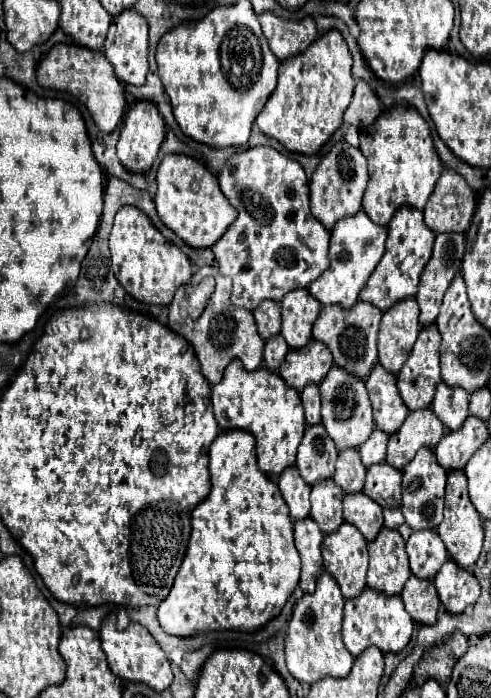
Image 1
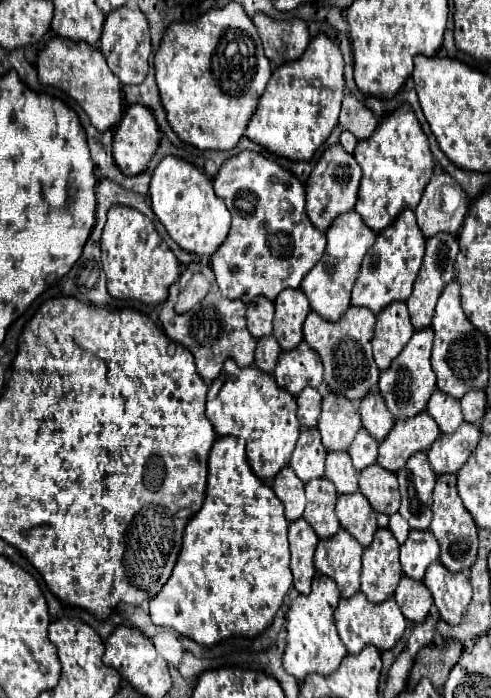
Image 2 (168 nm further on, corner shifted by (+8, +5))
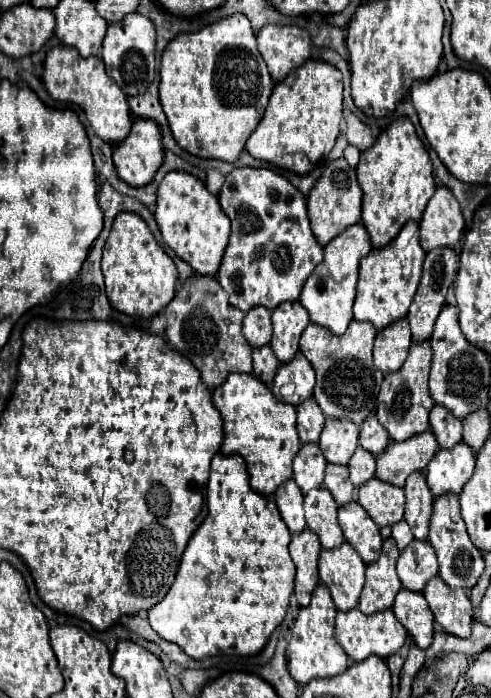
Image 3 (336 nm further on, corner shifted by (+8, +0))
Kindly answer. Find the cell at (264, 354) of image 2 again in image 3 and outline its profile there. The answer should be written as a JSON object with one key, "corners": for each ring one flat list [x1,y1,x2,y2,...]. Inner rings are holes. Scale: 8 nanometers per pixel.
{"corners":[[264,345,264,347,256,347,254,349,254,375,266,383,266,385,272,385,272,379,276,375,276,369,278,369,280,361,276,359,274,351,270,349,270,345]]}

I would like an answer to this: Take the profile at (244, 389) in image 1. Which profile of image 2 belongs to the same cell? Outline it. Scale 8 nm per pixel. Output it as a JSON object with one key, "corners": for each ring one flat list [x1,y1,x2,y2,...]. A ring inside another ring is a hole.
{"corners":[[232,358,224,362,222,374,210,384,206,416,216,434,244,438,246,458,252,472,262,480,272,480,284,466,288,466,294,444,300,434,296,418,296,400,286,390,280,390,272,376,256,370,256,366,240,368]]}

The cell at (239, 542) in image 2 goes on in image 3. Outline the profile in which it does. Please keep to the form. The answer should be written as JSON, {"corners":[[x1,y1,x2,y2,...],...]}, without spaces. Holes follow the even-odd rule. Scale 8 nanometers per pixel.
{"corners":[[218,453,212,459,212,467,210,467,210,481,208,481,208,517,204,519,204,523,198,527,198,531,190,537,186,551,182,555,176,579,170,587,170,591,166,593,166,597,154,605,148,611,148,621,152,625,152,629,164,637,166,641,176,643,178,647,182,647,188,655,192,655,194,659,204,659,204,657,214,657,214,655,256,655,264,649,264,645,268,643,272,631,282,623,286,609,288,609,288,601,290,595,294,591,294,563,290,559,289,554,290,531,286,527,286,523,280,517,280,511,276,507,276,503,270,497,258,495,252,487,250,487,250,479,248,479,248,471,246,471,246,463,240,455,222,455]]}

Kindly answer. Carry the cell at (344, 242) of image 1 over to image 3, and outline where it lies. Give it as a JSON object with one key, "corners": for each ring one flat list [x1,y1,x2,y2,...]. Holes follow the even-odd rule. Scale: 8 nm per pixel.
{"corners":[[354,223,346,227,340,235,336,235,326,247,324,247,324,261,312,271,308,281,302,287,300,303,310,313,310,321,318,323,326,329,330,329,336,335,342,335,352,321,352,303,356,293,356,279,358,279,358,263,368,251,372,249,372,243,368,239,366,229,360,223]]}

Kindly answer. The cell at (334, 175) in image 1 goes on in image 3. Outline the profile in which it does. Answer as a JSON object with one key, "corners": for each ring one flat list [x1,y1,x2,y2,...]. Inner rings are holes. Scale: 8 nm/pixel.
{"corners":[[346,159,332,161,322,177,314,183,310,195,308,195,308,217,312,223,312,233,318,239,318,243,324,247,330,243,344,227,360,221,360,205,362,205,362,191,356,181,356,171,346,163]]}

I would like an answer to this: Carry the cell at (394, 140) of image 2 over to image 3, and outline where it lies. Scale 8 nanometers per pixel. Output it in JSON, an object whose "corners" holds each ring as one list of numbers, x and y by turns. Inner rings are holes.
{"corners":[[408,117,396,119,386,131,378,135,376,143,360,155,356,173,364,193,362,225,366,227,374,247,390,243,408,219,420,221,426,203,436,191,428,151,418,139,416,129]]}

